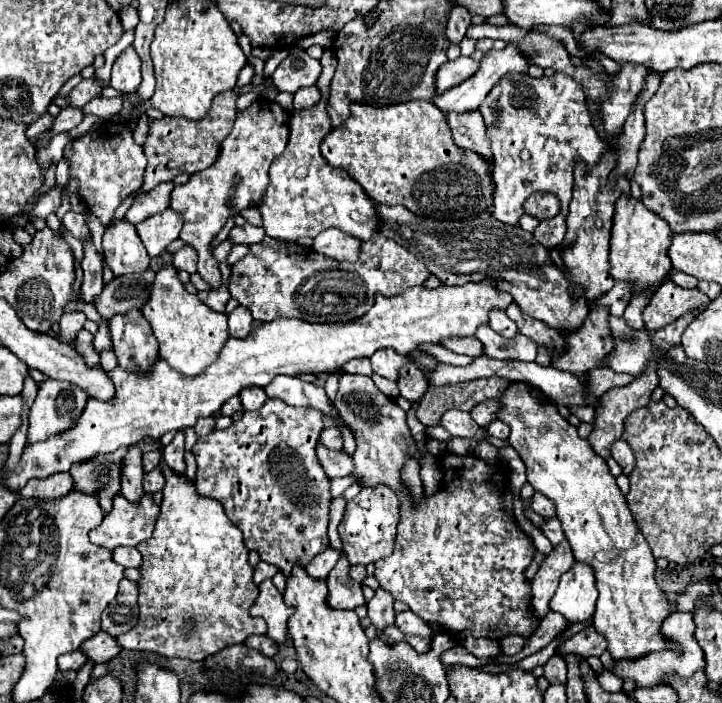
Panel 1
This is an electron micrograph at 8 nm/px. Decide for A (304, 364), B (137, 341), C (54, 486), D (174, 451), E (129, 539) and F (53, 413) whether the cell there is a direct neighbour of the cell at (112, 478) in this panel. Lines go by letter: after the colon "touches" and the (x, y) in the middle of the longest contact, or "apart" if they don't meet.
A: touches (95, 456)
B: apart
C: touches (73, 479)
D: apart
E: touches (111, 501)
F: apart

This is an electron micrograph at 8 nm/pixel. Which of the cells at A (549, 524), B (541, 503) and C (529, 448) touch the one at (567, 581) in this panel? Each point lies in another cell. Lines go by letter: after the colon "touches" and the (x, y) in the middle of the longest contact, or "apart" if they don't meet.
A: apart
B: apart
C: touches (595, 584)

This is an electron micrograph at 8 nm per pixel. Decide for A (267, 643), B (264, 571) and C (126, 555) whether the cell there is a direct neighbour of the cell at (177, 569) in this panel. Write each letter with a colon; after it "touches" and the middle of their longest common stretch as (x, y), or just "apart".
A: touches (254, 635)
B: touches (252, 577)
C: touches (141, 558)

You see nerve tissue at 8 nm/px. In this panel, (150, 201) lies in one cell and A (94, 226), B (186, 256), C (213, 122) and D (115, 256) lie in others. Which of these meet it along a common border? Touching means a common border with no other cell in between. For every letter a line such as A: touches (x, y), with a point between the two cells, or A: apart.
A: apart
B: apart
C: touches (156, 185)
D: touches (129, 224)

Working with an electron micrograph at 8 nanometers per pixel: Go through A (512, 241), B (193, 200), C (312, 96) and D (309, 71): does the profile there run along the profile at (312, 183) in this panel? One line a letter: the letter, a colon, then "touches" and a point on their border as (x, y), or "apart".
A: touches (376, 218)
B: touches (275, 157)
C: touches (312, 105)
D: touches (320, 72)

